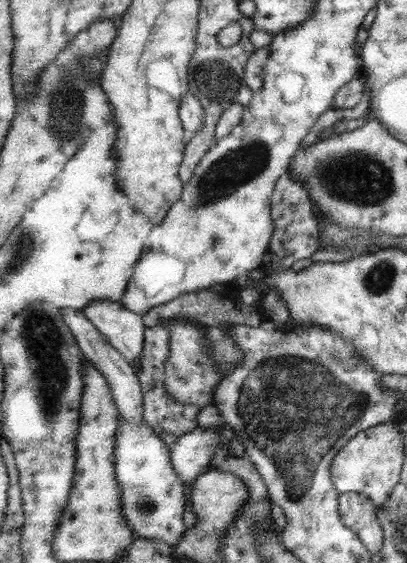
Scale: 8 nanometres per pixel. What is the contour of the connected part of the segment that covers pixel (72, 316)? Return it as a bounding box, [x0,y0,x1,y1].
[59,307,144,423]

